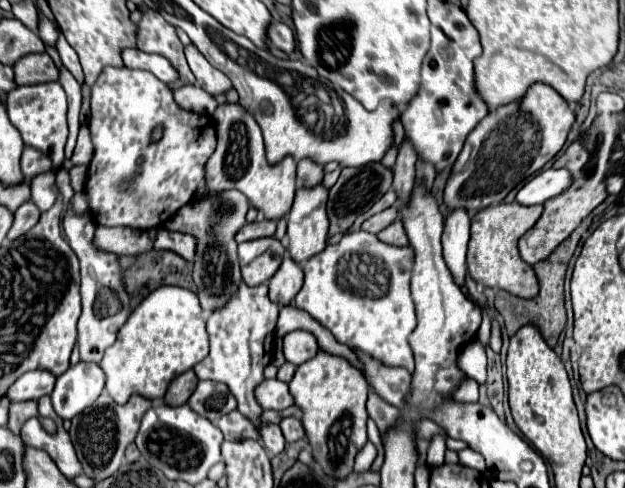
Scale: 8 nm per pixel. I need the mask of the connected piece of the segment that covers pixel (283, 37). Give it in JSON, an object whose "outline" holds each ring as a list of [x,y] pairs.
{"outline":[[[279,22],[271,24],[271,28],[269,28],[269,40],[271,40],[279,50],[283,50],[283,52],[287,52],[287,54],[293,54],[293,52],[297,50],[295,34],[293,34],[293,30],[291,30],[289,26],[285,26],[285,24],[279,24]]]}

